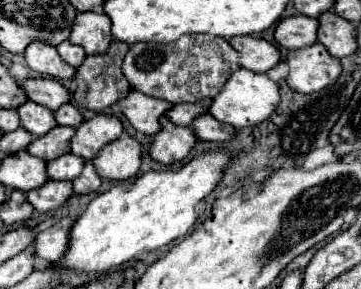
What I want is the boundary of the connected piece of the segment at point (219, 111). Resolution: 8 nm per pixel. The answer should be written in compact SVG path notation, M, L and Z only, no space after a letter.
M241 67L231 73L229 81L213 97L209 105L209 113L221 123L229 123L233 127L245 127L245 125L257 125L265 121L275 111L277 103L279 103L279 85L271 81L265 73L253 73Z

